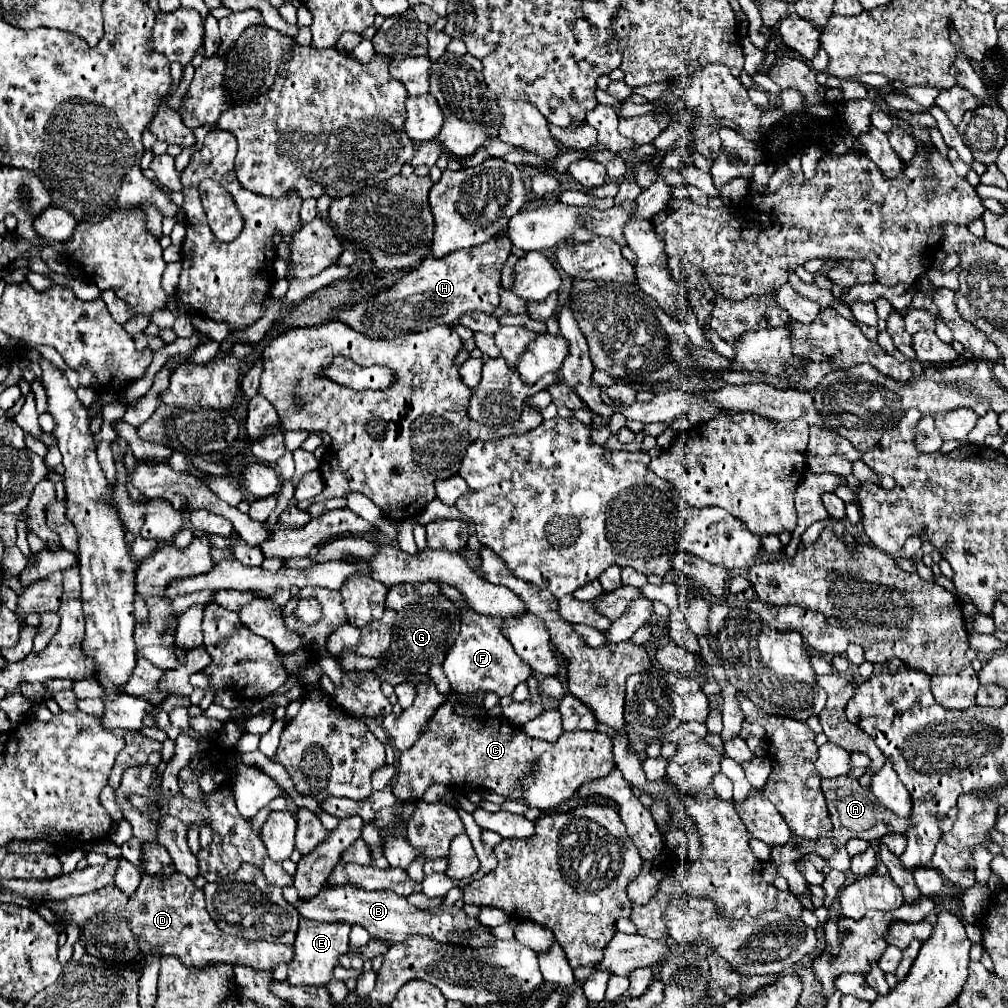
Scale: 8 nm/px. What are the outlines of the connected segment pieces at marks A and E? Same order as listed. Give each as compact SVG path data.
M850 777L822 779L822 793L826 797L826 809L830 811L830 819L832 819L832 831L822 835L816 841L818 855L822 855L822 857L828 857L828 847L830 847L830 855L834 855L834 847L846 845L848 839L856 837L856 839L874 841L876 831L882 831L878 837L884 837L888 833L906 833L906 825L910 825L910 819L894 817L894 813L888 813L888 809L882 807L868 789L860 787L860 783L856 779L850 779Z
M300 919L300 927L294 943L294 959L288 965L288 981L292 985L328 985L332 979L332 969L338 965L338 957L348 951L348 935L352 925L334 923L314 923L310 919Z

